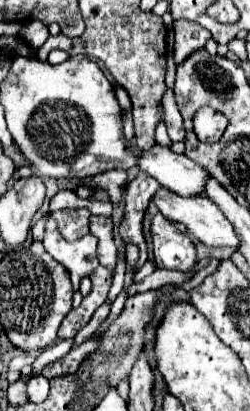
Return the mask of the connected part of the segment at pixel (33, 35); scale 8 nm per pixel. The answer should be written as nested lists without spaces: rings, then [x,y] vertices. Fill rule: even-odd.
[[[31,21],[31,23],[23,25],[23,29],[21,29],[19,35],[23,35],[27,39],[27,45],[33,45],[33,47],[39,49],[47,41],[49,29],[41,21]]]

